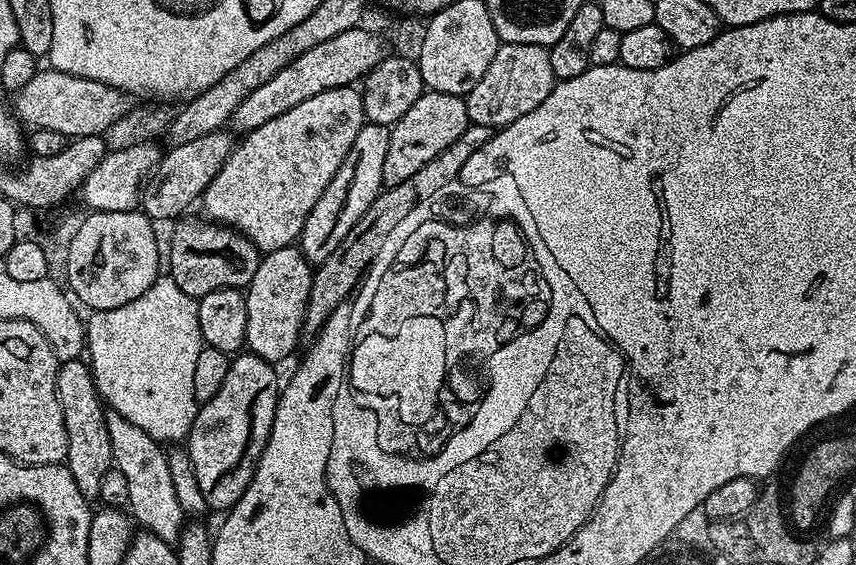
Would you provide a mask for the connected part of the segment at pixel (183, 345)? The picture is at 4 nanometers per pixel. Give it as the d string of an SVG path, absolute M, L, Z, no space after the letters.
M161 274L156 277L156 281L152 283L150 290L146 290L146 294L140 295L139 298L134 298L134 302L126 302L126 306L118 306L114 310L92 312L89 317L86 320L86 352L89 357L92 355L90 367L92 369L93 381L96 383L96 389L100 394L100 399L109 409L117 411L123 418L126 418L127 422L144 430L150 438L159 442L166 442L166 440L176 440L172 442L183 441L194 422L198 407L194 398L194 362L198 362L198 354L204 344L204 339L198 326L197 297L186 294L186 290L182 290L178 286L178 282L172 280L171 275Z

